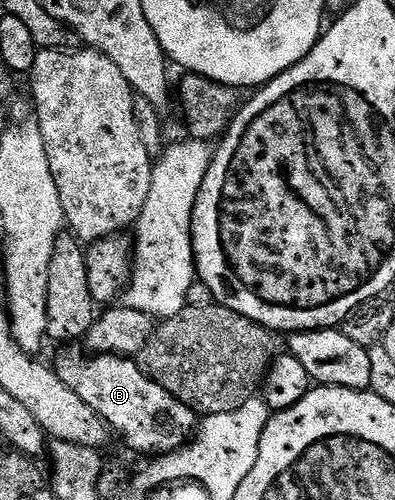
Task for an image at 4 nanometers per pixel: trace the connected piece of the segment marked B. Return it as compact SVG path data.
M94 354L93 359L84 359L81 355L65 355L58 363L55 363L55 370L63 385L71 389L91 409L105 422L106 427L114 436L122 435L125 443L133 451L138 451L145 457L156 457L159 455L170 455L172 451L178 451L181 447L186 446L194 438L195 432L199 426L199 416L183 401L171 397L163 385L151 381L141 372L141 366L132 358L122 357L119 355L98 355Z

